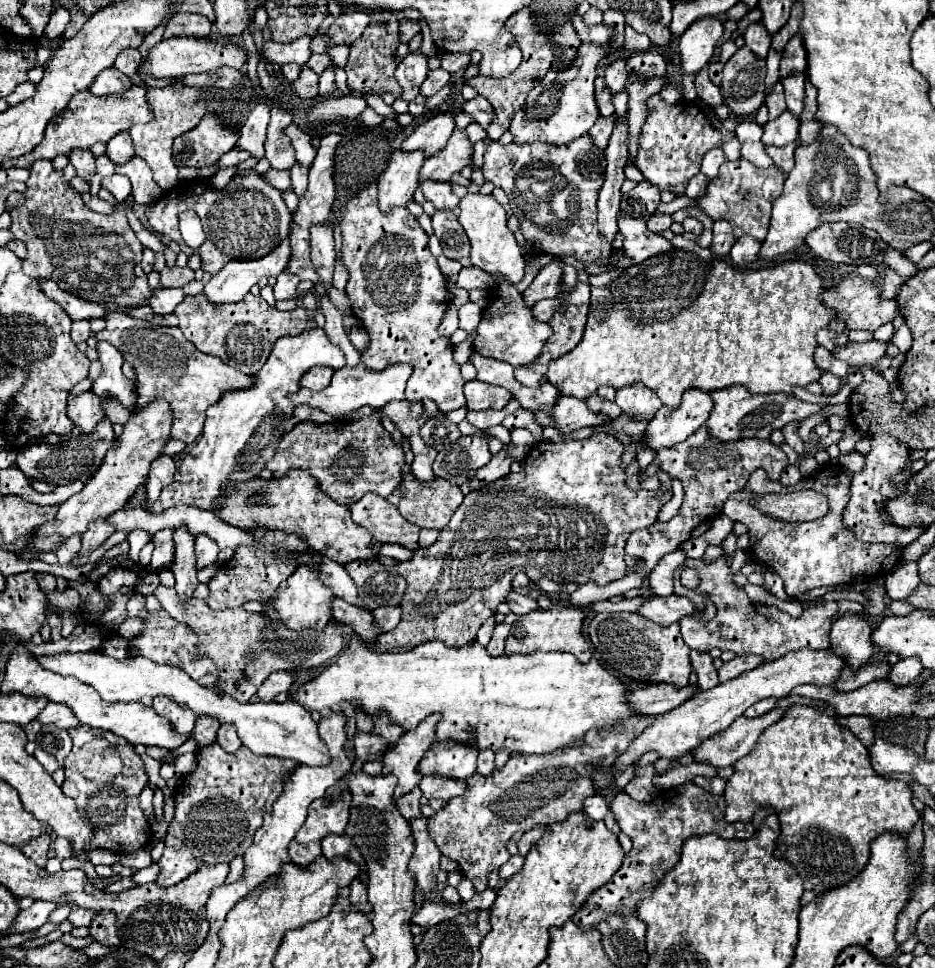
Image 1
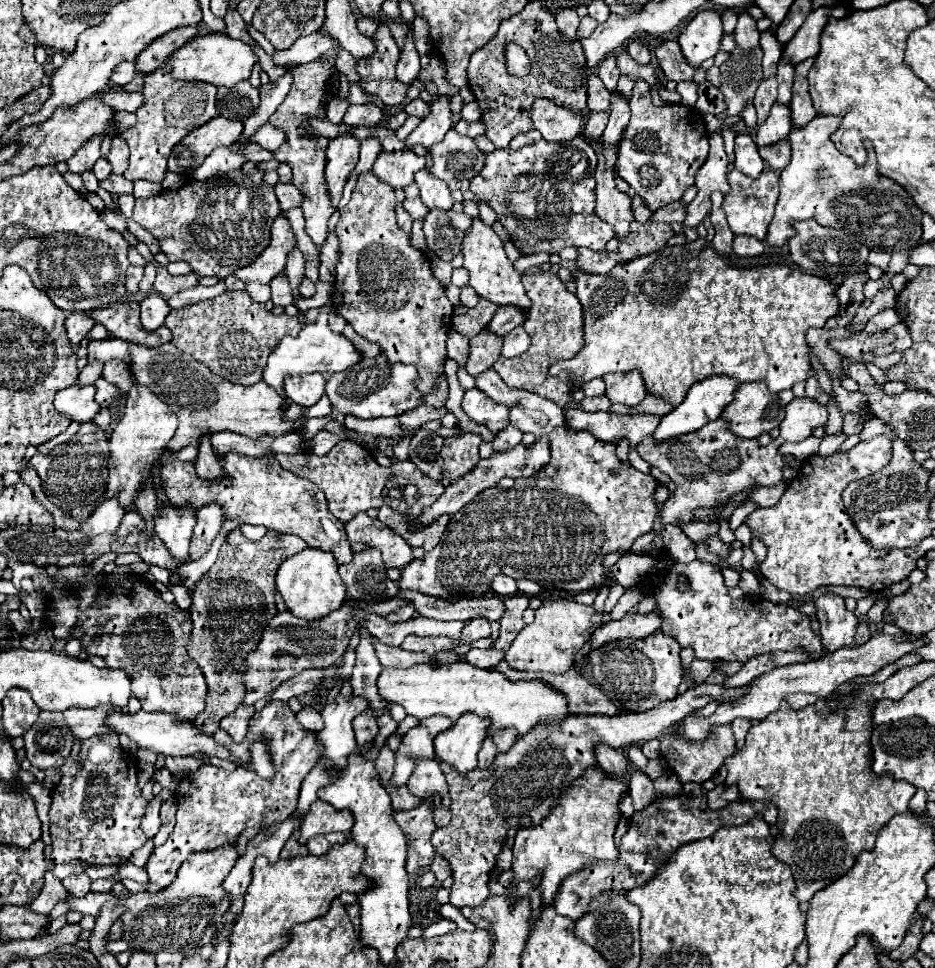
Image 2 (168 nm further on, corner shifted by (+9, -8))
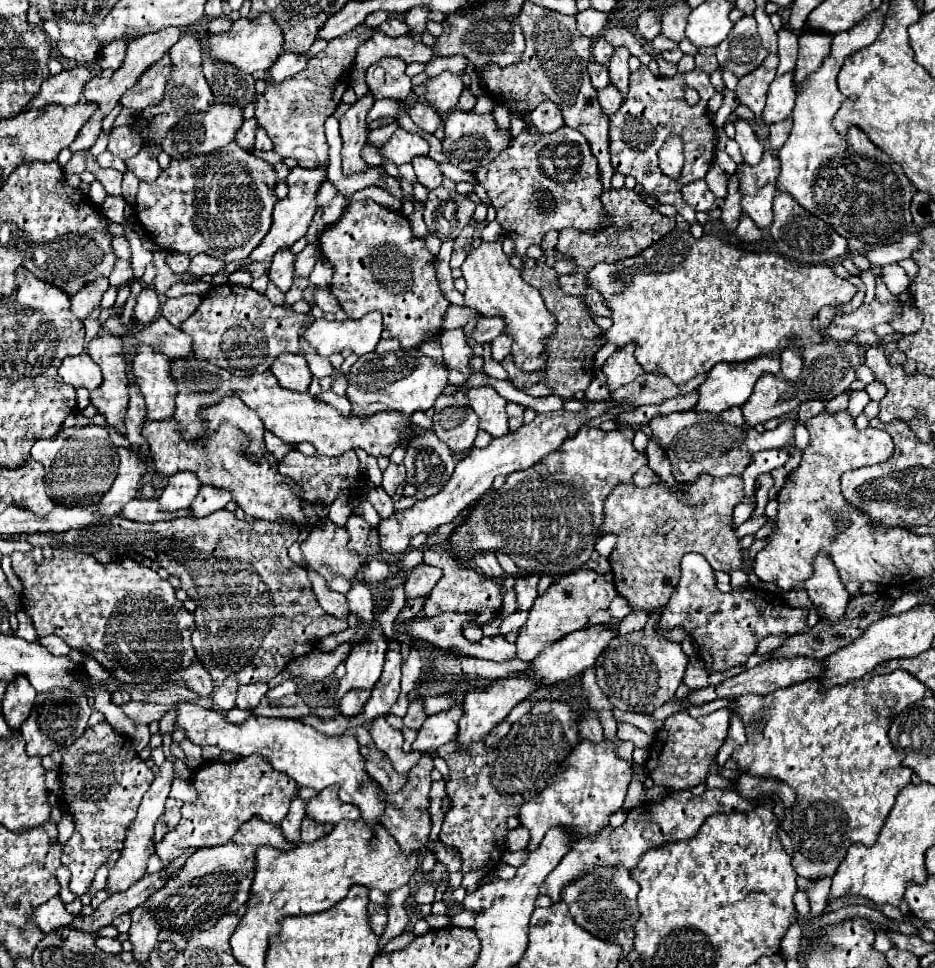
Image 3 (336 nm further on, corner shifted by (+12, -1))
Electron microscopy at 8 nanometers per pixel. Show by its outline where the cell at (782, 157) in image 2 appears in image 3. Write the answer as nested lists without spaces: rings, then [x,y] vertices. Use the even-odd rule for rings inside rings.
[[[788,117],[786,121],[782,121],[778,125],[772,125],[770,127],[770,137],[768,137],[770,139],[770,145],[774,149],[780,149],[786,143],[786,139],[788,139],[790,129],[792,129],[792,117]]]

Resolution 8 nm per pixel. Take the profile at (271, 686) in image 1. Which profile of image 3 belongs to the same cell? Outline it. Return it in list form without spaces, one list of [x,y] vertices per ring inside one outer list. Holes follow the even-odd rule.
[[[350,643],[338,645],[338,649],[330,653],[322,653],[318,649],[294,659],[286,669],[296,677],[296,679],[306,679],[306,681],[320,681],[326,679],[328,675],[334,673],[334,669],[348,657],[350,653]]]

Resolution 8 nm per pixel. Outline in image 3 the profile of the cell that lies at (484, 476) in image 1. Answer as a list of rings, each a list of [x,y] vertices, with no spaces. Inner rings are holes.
[[[508,403],[506,413],[508,413],[508,419],[510,419],[510,431],[520,429],[522,423],[524,423],[524,407],[518,405],[518,403]]]

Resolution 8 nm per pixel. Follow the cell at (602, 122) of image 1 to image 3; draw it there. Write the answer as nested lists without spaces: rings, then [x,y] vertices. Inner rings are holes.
[[[606,85],[604,89],[600,89],[600,91],[598,91],[598,101],[600,101],[600,105],[602,105],[604,113],[606,113],[606,115],[612,115],[612,113],[616,113],[616,111],[620,109],[622,95],[620,95],[620,93],[616,93],[614,85]]]

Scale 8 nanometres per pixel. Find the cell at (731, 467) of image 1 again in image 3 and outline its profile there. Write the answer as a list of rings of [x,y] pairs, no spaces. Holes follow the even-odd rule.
[[[734,407],[718,415],[694,413],[694,411],[658,415],[648,423],[648,427],[652,429],[652,435],[660,439],[662,449],[668,453],[670,463],[672,463],[672,475],[676,477],[676,481],[692,483],[696,477],[704,473],[712,473],[718,477],[742,475],[742,471],[746,469],[754,453],[764,451],[764,449],[786,449],[790,441],[794,439],[792,429],[796,423],[798,419],[788,419],[774,430],[758,433],[754,427],[746,425],[746,419],[742,417],[742,409]]]

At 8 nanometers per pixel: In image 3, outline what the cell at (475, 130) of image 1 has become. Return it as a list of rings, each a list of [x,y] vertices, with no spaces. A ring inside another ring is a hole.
[[[497,103],[494,107],[493,115],[496,119],[496,123],[498,123],[498,127],[500,129],[508,129],[510,128],[510,115],[509,110],[503,106],[502,104]]]

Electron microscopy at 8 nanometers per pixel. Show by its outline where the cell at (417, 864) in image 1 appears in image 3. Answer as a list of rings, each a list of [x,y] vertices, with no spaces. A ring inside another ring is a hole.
[[[428,753],[422,755],[422,761],[418,761],[418,765],[414,765],[414,769],[410,769],[408,773],[408,781],[406,785],[398,791],[398,793],[380,793],[382,799],[386,801],[384,813],[380,815],[380,823],[388,829],[388,833],[402,845],[404,853],[414,853],[414,851],[422,851],[428,835],[430,835],[430,815],[428,815],[428,807],[430,807],[430,773],[434,769],[432,757]]]

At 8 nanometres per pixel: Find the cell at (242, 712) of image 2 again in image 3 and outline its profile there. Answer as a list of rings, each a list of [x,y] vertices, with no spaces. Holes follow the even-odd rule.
[[[252,683],[242,686],[238,689],[238,699],[236,705],[240,709],[248,709],[250,705],[258,705],[260,699],[266,695],[268,691],[268,683]]]

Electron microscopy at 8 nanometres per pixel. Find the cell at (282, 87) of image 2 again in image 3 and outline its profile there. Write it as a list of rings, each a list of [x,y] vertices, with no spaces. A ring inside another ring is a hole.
[[[282,53],[280,59],[272,65],[272,81],[282,81],[290,75],[296,75],[298,71],[306,69],[308,55],[306,53]]]

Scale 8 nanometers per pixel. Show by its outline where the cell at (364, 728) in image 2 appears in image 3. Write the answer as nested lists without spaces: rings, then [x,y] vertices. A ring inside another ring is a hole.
[[[352,689],[350,693],[346,693],[344,697],[342,697],[342,701],[340,701],[340,711],[344,713],[344,715],[348,715],[348,717],[352,717],[352,715],[358,715],[360,711],[362,711],[362,707],[366,705],[366,701],[368,701],[368,697],[370,697],[370,691],[364,691],[364,689]]]

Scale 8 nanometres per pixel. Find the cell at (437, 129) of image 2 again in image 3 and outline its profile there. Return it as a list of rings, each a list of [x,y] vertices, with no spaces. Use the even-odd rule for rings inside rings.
[[[440,73],[438,77],[426,81],[426,95],[424,97],[438,113],[446,113],[446,111],[450,111],[450,107],[458,105],[462,89],[464,89],[462,75]]]

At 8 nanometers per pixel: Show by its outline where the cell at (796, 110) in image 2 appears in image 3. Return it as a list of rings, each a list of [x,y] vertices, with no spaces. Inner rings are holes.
[[[804,29],[800,33],[798,61],[796,61],[796,69],[794,69],[796,85],[800,85],[810,73],[814,73],[822,65],[826,53],[830,53],[830,43],[832,43],[830,33],[810,31],[810,29]]]

